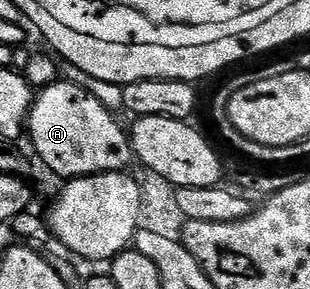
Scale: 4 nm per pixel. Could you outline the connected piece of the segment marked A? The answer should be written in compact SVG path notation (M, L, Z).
M57 81L35 96L26 131L29 136L32 134L33 149L54 174L64 175L65 180L81 179L84 175L127 172L134 163L129 132L120 128L116 118L86 89Z

